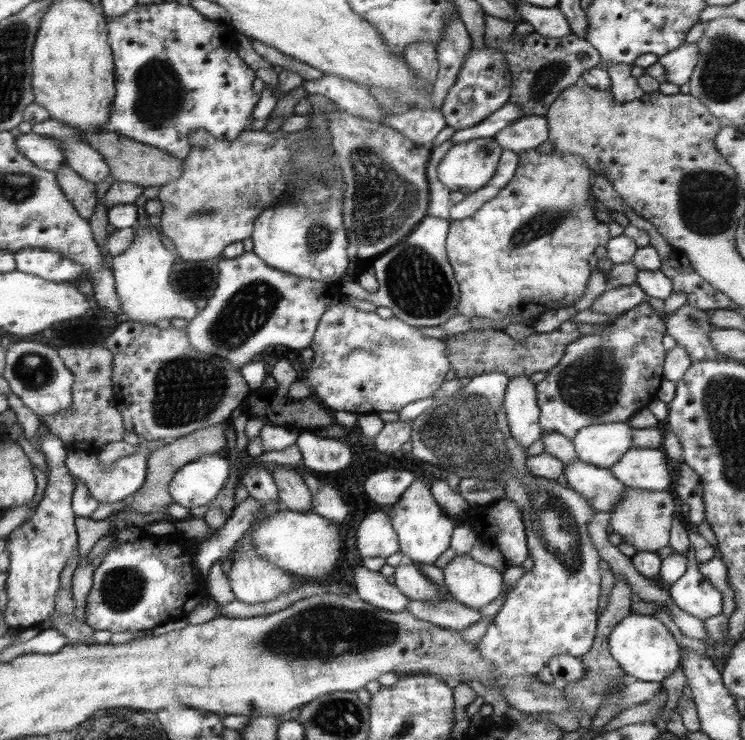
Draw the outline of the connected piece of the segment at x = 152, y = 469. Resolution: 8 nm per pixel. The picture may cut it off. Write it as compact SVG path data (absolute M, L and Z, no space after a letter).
M212 424L200 428L198 431L190 432L185 436L176 438L173 442L163 445L146 456L146 480L137 492L131 495L132 502L120 510L120 512L131 511L139 514L151 514L151 512L163 511L164 508L173 503L169 493L170 480L174 478L174 472L187 463L195 462L204 454L215 454L227 451L227 440L225 439L224 424Z

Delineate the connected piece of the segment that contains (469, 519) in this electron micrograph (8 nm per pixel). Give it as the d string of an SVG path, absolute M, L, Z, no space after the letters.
M503 498L487 506L469 506L462 516L455 520L459 519L463 523L468 523L476 538L492 541L495 547L499 549L499 553L501 553L508 566L521 566L525 558L527 558L529 550L526 546L526 533L525 525L522 523L522 513L510 500Z

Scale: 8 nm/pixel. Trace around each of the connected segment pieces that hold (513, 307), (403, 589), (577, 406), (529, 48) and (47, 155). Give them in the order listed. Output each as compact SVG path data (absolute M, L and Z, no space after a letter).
M536 150L517 154L518 163L510 182L473 216L450 222L446 256L461 290L456 314L500 322L506 316L528 320L546 310L573 306L587 288L587 258L597 244L604 246L610 239L606 224L593 218L592 198L595 201L595 197L588 197L587 192L592 176L576 156L541 154Z
M404 562L395 566L393 572L393 585L408 600L427 600L427 602L439 602L441 599L441 591L427 581L427 577L419 572L417 566L411 562Z
M641 301L636 307L602 325L600 333L596 331L593 334L581 335L575 342L568 344L562 359L535 385L541 435L557 432L571 441L583 427L625 423L642 408L647 407L657 395L662 384L662 366L666 357L666 351L661 345L661 338L666 334L662 318L646 301Z
M484 15L484 44L499 51L511 72L509 103L519 105L524 116L545 117L553 100L569 86L578 82L585 70L598 67L600 54L585 39L569 33L561 38L545 38L535 31L520 39L510 39L514 24L507 19Z
M33 133L21 134L15 138L17 152L27 157L36 167L55 173L64 166L61 142L51 137L38 136Z

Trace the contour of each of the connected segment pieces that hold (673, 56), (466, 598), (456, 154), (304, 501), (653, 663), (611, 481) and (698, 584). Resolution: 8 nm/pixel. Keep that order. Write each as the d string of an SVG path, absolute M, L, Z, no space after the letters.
M683 43L674 51L660 56L657 64L663 68L661 82L681 86L690 80L695 65L700 59L700 50L697 43Z
M456 555L451 558L445 564L445 568L441 569L441 573L444 579L443 584L450 592L452 599L475 611L479 611L485 604L489 604L497 596L500 596L503 590L501 573L489 566L474 562L467 555Z
M493 137L455 144L439 161L436 170L437 178L450 192L473 193L485 187L493 178L497 170L499 154L502 154L502 148Z
M270 464L268 467L278 490L278 502L290 511L310 510L312 494L304 483L303 476L283 465Z
M651 615L625 616L608 635L608 649L626 679L641 682L661 683L679 665L681 657L679 646L667 628Z
M579 460L565 464L562 473L565 476L566 483L580 495L583 495L594 510L599 512L611 512L622 499L626 487L614 477L614 474L608 468L599 468Z
M692 547L688 549L685 557L685 572L666 589L668 596L677 608L701 621L718 616L722 613L724 605L721 593L697 571Z

